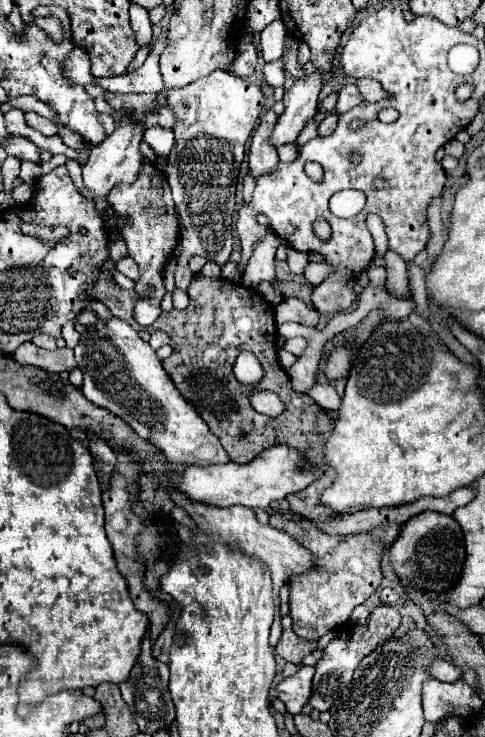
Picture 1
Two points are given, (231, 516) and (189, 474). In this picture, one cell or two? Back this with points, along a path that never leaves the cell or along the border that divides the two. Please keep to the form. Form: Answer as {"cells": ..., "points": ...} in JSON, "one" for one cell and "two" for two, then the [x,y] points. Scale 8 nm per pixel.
{"cells":"two","points":[[168,481],[172,482],[173,486],[180,493],[183,493],[196,503],[223,508],[231,507],[232,505],[243,505],[254,510]]}

